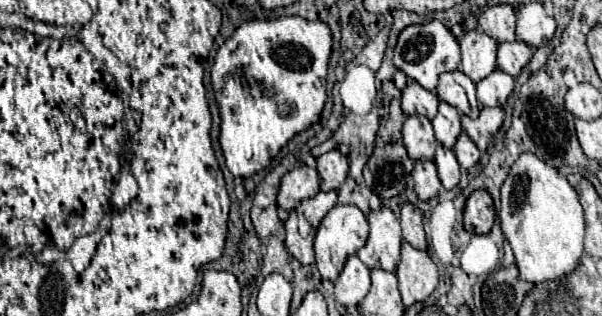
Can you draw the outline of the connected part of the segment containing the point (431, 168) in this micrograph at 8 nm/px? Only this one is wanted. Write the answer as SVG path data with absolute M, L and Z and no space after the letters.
M415 161L413 167L413 181L415 181L415 191L419 199L431 199L441 191L441 181L437 175L437 167L433 161Z

